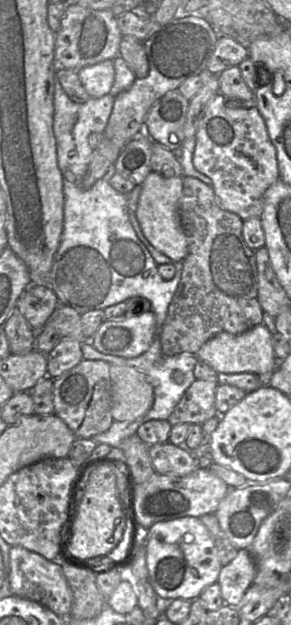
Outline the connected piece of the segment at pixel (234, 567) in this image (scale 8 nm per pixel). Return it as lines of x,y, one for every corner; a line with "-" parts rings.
249,549
238,550
230,563
219,572
218,584
225,604
239,607
244,594
253,584
256,566

